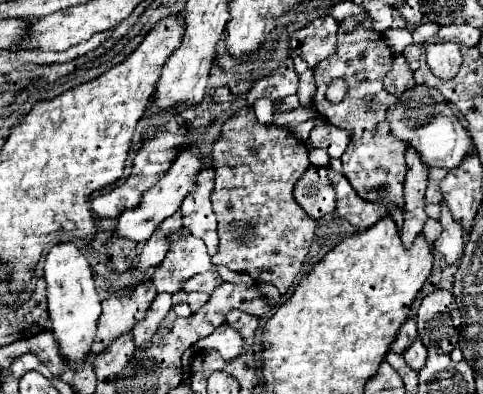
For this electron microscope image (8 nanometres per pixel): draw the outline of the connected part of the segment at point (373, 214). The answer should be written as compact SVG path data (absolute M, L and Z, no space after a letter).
M328 166L328 170L330 170L330 180L332 180L332 186L334 186L334 190L336 190L336 198L338 198L338 202L336 202L336 204L338 204L338 206L336 206L338 216L346 218L358 232L362 232L362 230L374 226L376 222L380 222L380 220L386 218L386 216L392 216L394 222L396 222L396 226L398 226L398 230L402 230L402 222L404 222L404 218L402 218L402 212L400 212L400 210L386 210L386 206L380 206L380 204L374 204L374 202L362 202L362 198L358 198L358 194L354 194L354 188L350 186L350 182L346 180L344 174L332 170L330 166Z

